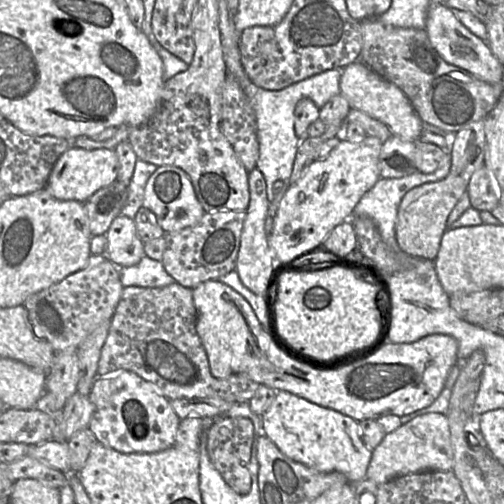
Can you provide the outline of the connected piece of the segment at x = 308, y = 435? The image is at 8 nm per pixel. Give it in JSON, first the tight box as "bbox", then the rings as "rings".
{"bbox":[262,390,373,484],"rings":[[[283,390],[277,391],[262,419],[265,435],[290,459],[320,472],[339,472],[351,484],[366,478],[373,450],[364,445],[355,419]]]}

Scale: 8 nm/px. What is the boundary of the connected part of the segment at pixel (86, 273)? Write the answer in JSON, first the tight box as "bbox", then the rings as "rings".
{"bbox":[24,254,123,352],"rings":[[[91,254],[87,265],[27,298],[24,307],[36,335],[51,344],[55,352],[76,348],[101,323],[110,321],[123,290],[119,268],[106,256]]]}

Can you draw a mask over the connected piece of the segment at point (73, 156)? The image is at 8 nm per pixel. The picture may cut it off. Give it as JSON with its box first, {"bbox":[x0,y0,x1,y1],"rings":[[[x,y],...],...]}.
{"bbox":[45,146,118,203],"rings":[[[71,146],[55,163],[45,188],[58,200],[83,203],[97,190],[113,184],[117,174],[118,159],[114,149],[85,150]]]}

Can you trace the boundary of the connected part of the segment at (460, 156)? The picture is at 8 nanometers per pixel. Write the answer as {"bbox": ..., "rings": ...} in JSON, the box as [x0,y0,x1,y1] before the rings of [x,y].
{"bbox":[396,119,486,261],"rings":[[[484,119],[473,122],[450,136],[451,169],[446,178],[427,183],[408,191],[401,200],[397,213],[396,241],[399,248],[413,257],[434,261],[439,252],[448,217],[463,195],[475,170],[484,165],[486,135]]]}

